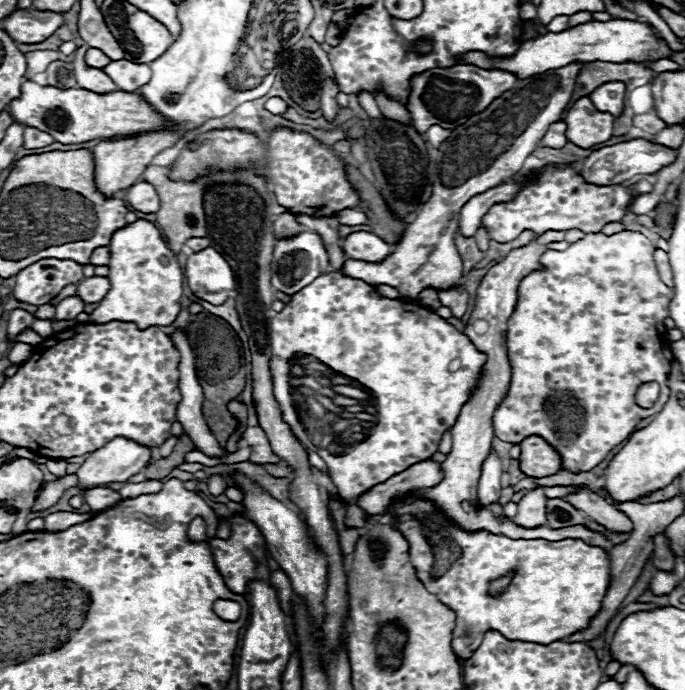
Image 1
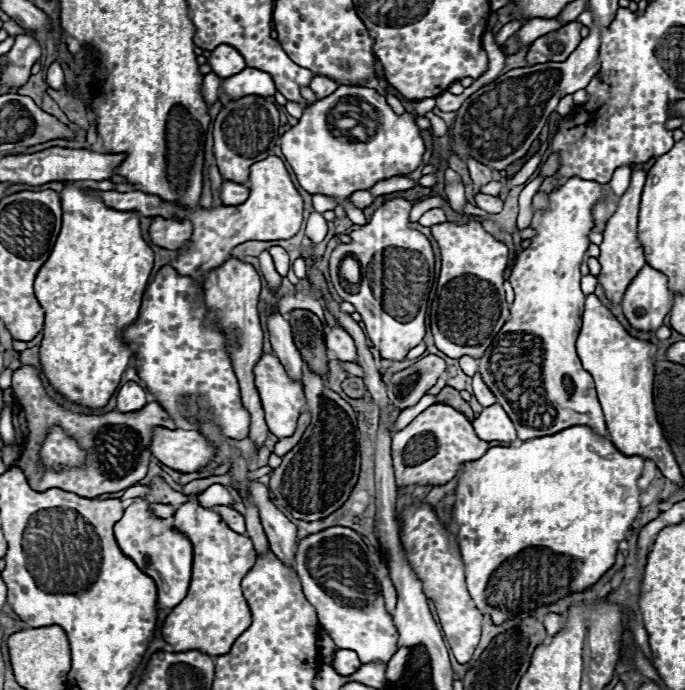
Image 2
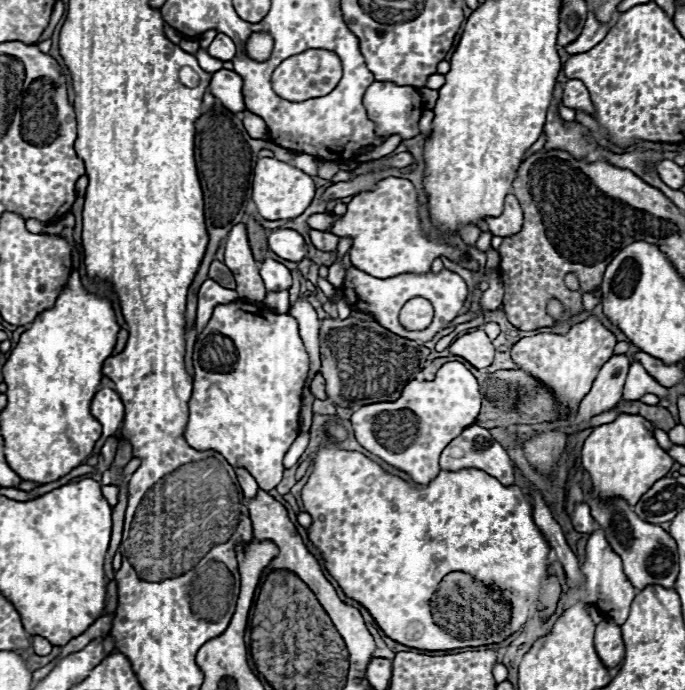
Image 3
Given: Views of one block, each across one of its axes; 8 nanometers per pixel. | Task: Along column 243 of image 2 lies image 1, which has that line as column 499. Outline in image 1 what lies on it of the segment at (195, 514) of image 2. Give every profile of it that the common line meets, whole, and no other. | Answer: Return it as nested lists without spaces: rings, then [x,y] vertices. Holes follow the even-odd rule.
[[[415,494],[415,497],[411,497],[413,501],[410,505],[404,505],[402,502],[394,502],[394,504],[390,504],[390,508],[388,508],[388,512],[386,512],[386,516],[392,516],[392,518],[398,518],[398,524],[392,524],[398,532],[402,532],[404,536],[406,536],[406,540],[408,540],[408,544],[410,544],[410,558],[412,558],[412,564],[414,564],[414,568],[416,568],[416,576],[418,576],[418,580],[422,582],[425,588],[432,592],[432,594],[436,594],[446,606],[450,606],[454,612],[456,612],[456,628],[454,628],[454,636],[452,636],[452,648],[454,648],[454,654],[458,656],[458,658],[462,658],[462,660],[468,660],[474,652],[476,652],[476,648],[480,646],[480,640],[478,638],[482,638],[488,630],[496,630],[496,632],[500,632],[502,636],[506,636],[508,640],[520,640],[520,642],[534,642],[534,644],[552,644],[554,640],[562,640],[562,638],[566,638],[566,636],[570,636],[570,632],[576,632],[578,628],[586,628],[586,624],[588,624],[588,620],[598,612],[598,608],[600,608],[600,602],[602,602],[602,598],[604,598],[604,594],[606,594],[606,590],[608,590],[608,582],[610,582],[610,560],[608,560],[608,554],[602,550],[602,548],[596,548],[596,546],[588,546],[588,544],[584,544],[582,540],[572,540],[572,538],[566,538],[566,540],[560,540],[560,542],[550,542],[550,540],[512,540],[512,538],[506,538],[506,536],[496,536],[496,534],[492,534],[492,532],[486,532],[486,530],[478,530],[478,532],[466,532],[466,530],[462,530],[460,526],[456,526],[456,524],[452,524],[450,520],[448,520],[448,516],[444,514],[444,512],[440,512],[440,510],[434,510],[435,504],[433,501],[429,499],[420,499],[420,497],[416,497],[418,494]],[[434,510],[434,512],[427,512]],[[426,513],[426,518],[428,518],[428,524],[440,524],[442,528],[428,528],[426,532],[428,534],[436,535],[436,531],[438,532],[438,536],[440,536],[440,546],[444,548],[444,540],[446,540],[446,546],[450,546],[452,550],[456,550],[456,558],[454,558],[454,564],[452,564],[452,568],[446,572],[446,576],[442,576],[442,578],[438,578],[438,580],[430,580],[430,568],[432,568],[432,564],[434,564],[434,556],[432,556],[432,550],[430,550],[430,546],[428,546],[428,542],[426,542],[426,538],[424,538],[424,534],[422,534],[422,530],[424,530],[424,526],[422,526],[422,519],[424,519],[424,514]],[[442,518],[442,520],[440,520]],[[508,572],[514,572],[514,576],[512,576],[512,580],[510,580],[510,584],[506,586],[506,590],[500,594],[500,596],[490,596],[490,582],[494,582],[494,580],[498,580],[498,578],[502,578],[502,576],[506,576]],[[468,636],[472,636],[472,640],[476,640],[476,642],[464,642],[464,638],[468,638]]]

